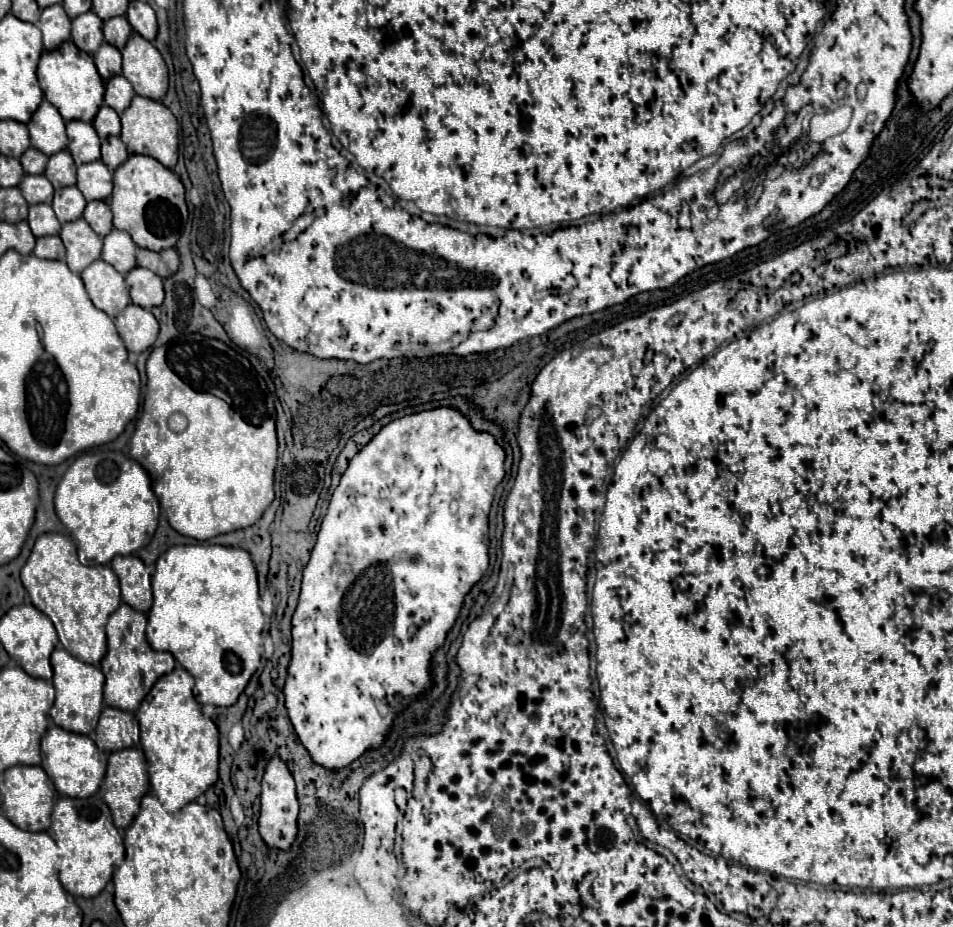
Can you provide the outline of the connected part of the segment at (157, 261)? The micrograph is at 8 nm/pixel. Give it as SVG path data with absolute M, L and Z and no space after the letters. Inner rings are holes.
M140 249L138 257L136 257L136 263L140 267L146 267L146 269L154 271L160 277L168 277L168 275L178 271L180 259L178 259L176 249L164 249L164 251L158 251L158 253L148 251L148 249Z

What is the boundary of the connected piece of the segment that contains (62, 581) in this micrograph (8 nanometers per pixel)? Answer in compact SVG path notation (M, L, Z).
M44 533L36 539L34 549L20 571L22 583L32 605L52 619L61 645L76 659L100 665L106 655L106 623L120 607L120 585L108 565L86 567L76 557L76 545L68 535Z

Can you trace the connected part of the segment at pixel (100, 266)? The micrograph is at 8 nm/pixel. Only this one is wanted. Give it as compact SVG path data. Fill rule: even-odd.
M98 259L80 273L90 301L110 317L116 317L128 303L130 293L124 277L106 261Z

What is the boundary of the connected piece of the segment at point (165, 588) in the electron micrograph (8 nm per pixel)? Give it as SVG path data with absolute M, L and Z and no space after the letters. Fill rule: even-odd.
M176 545L162 553L152 575L154 605L148 613L146 639L156 651L170 651L176 661L196 679L194 697L198 703L230 707L260 667L264 615L258 607L256 567L248 551L224 545Z

